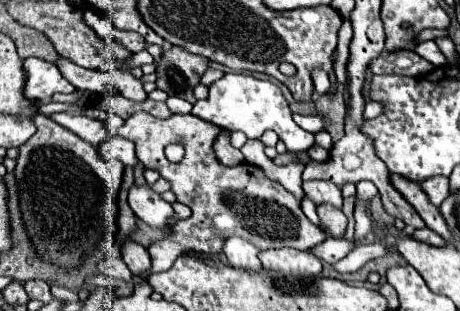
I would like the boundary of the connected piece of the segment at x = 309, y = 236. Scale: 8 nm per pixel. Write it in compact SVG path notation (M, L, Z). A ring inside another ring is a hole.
M137 112L129 120L125 120L117 134L135 144L137 158L145 164L145 168L159 170L161 178L171 184L177 200L187 204L193 212L193 216L175 224L175 234L167 236L161 242L155 242L149 248L153 272L169 270L175 258L183 254L183 250L221 254L225 240L231 236L245 238L259 250L285 246L295 250L309 250L309 246L315 246L323 240L325 234L319 226L307 220L299 202L291 198L291 192L283 190L283 186L279 186L277 182L271 182L257 166L247 164L247 170L245 164L227 168L215 158L213 143L219 130L214 124L193 114L173 114L167 120L159 120L147 112ZM173 142L179 142L185 148L181 162L169 162L163 152L165 146Z

